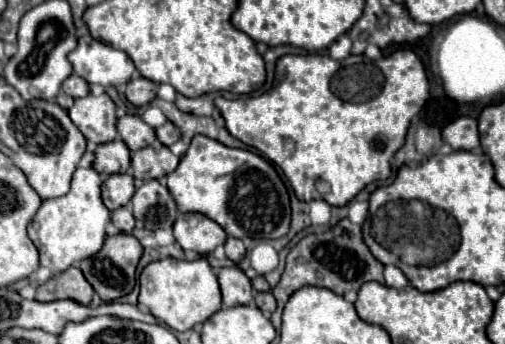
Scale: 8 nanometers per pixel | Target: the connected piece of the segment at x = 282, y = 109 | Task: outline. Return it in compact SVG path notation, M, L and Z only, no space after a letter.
M399 49L395 51L393 55L389 57L381 57L377 61L365 57L365 55L351 55L343 61L335 61L331 59L329 55L285 55L277 61L277 83L273 85L271 91L259 95L259 97L247 97L247 99L223 99L223 97L217 97L215 99L215 105L217 109L221 111L225 123L227 123L227 131L243 141L245 145L249 147L255 147L263 157L267 157L269 161L273 161L277 167L281 167L281 171L285 173L285 177L289 179L295 195L299 201L313 201L313 199L323 199L327 201L329 205L335 205L335 207L343 207L347 205L365 185L373 183L373 181L383 181L391 175L391 157L403 147L405 143L405 135L407 135L407 129L411 125L411 119L423 109L425 101L429 99L429 81L427 81L427 89L425 89L425 81L427 81L427 75L425 75L425 69L423 69L423 63L419 61L419 57L409 51L409 49Z

